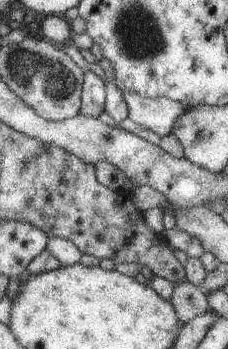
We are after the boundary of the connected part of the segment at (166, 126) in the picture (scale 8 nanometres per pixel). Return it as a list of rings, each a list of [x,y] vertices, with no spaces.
[[[123,93],[129,120],[155,133],[160,138],[171,133],[177,117],[181,117],[187,107],[168,98],[141,99],[133,93]]]

